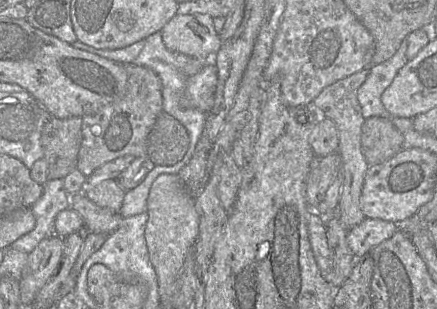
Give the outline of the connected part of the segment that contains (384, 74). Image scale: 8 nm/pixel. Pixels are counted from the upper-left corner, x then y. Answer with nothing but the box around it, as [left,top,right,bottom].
[358,38,408,119]

